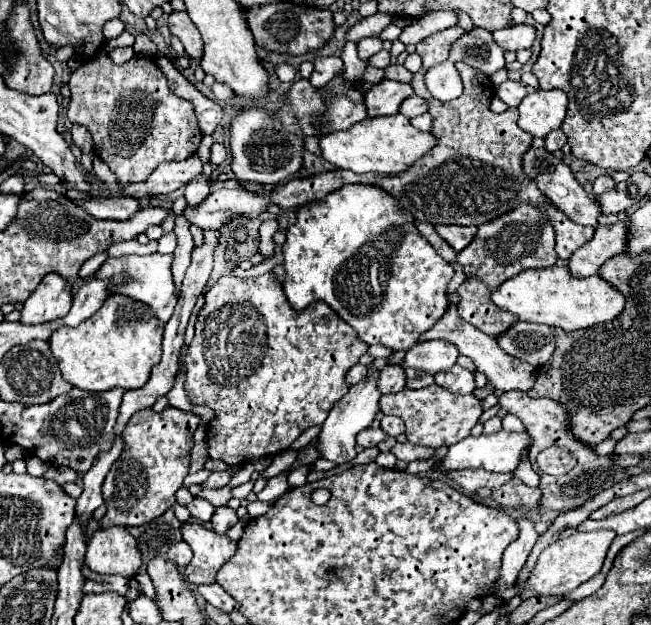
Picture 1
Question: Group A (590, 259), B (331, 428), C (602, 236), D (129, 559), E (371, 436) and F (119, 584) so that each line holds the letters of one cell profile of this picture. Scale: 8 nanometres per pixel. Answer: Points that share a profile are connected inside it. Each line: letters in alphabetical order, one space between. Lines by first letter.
A C
B
D
E
F

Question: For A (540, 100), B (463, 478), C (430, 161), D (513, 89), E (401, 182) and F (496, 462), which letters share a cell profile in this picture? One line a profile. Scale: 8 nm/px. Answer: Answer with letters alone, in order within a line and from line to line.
A
B
C E
D
F

